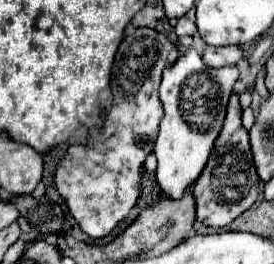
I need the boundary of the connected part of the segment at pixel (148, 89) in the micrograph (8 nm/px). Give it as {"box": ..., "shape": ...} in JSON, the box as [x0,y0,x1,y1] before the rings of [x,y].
{"box":[54,27,180,237],"shape":[[[142,27],[134,35],[124,37],[118,47],[112,67],[112,107],[100,131],[90,131],[90,147],[72,145],[60,161],[54,183],[66,201],[72,217],[90,237],[106,237],[138,203],[140,173],[146,157],[154,149],[158,137],[158,123],[162,119],[162,105],[158,87],[162,71],[176,63],[180,51],[162,33]]]}

